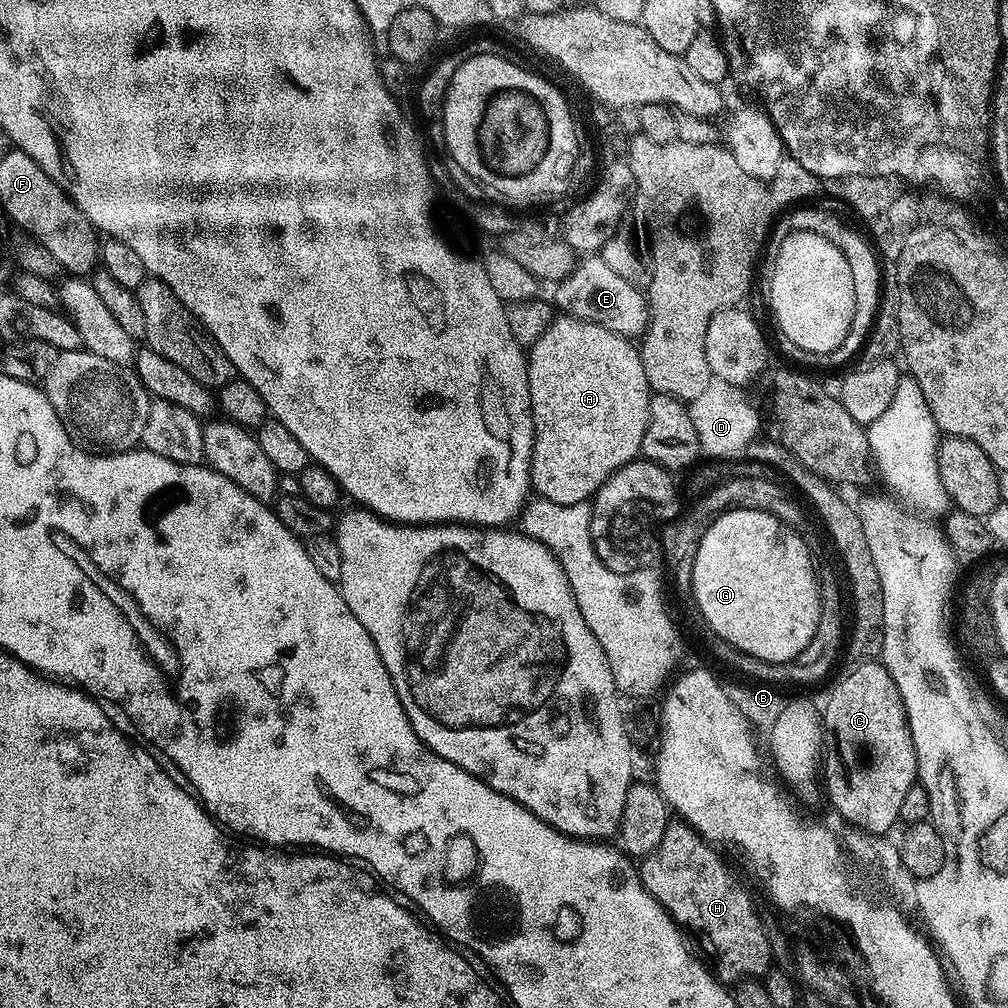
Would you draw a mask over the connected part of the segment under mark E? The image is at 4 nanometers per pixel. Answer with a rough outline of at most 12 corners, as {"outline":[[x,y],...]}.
{"outline":[[585,255],[555,288],[563,315],[639,338],[647,295]]}

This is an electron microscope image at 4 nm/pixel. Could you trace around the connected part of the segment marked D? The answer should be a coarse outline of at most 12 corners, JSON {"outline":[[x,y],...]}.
{"outline":[[711,384],[688,405],[701,453],[743,457],[760,416],[741,389]]}

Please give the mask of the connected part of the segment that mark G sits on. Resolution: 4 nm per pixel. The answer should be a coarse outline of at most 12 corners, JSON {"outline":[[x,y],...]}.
{"outline":[[713,519],[692,560],[712,636],[770,664],[814,638],[821,585],[795,527]]}

